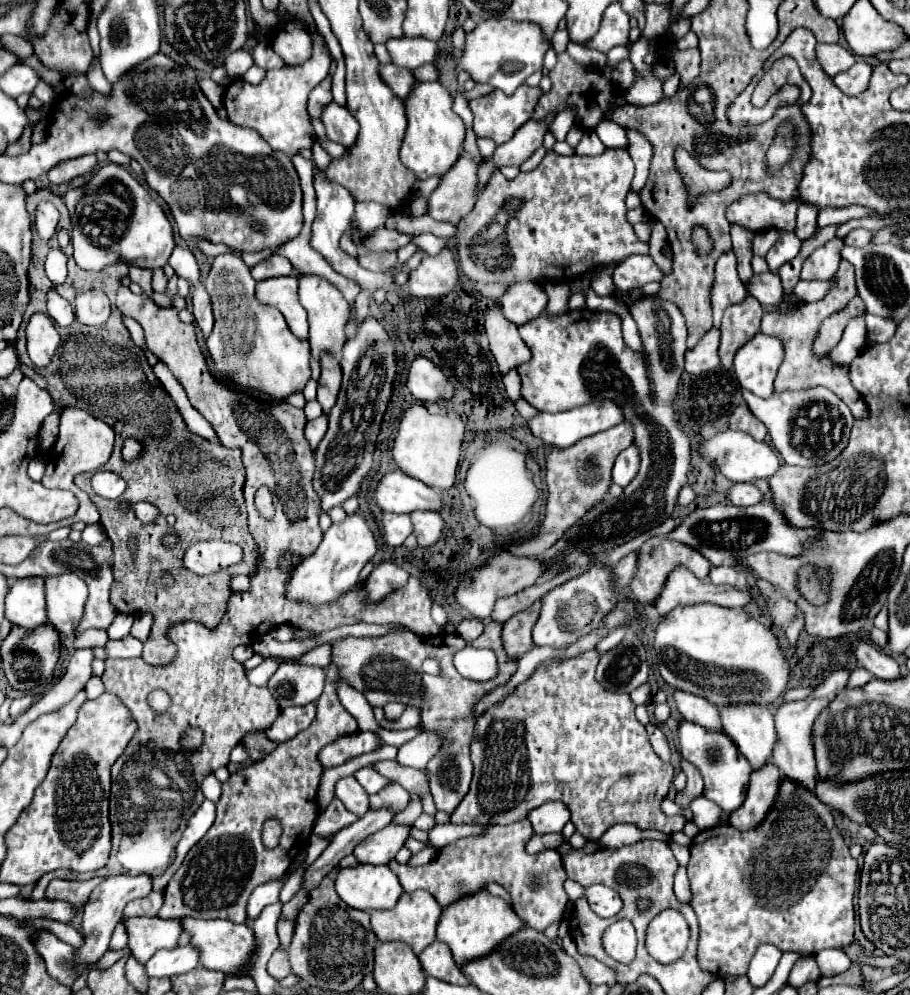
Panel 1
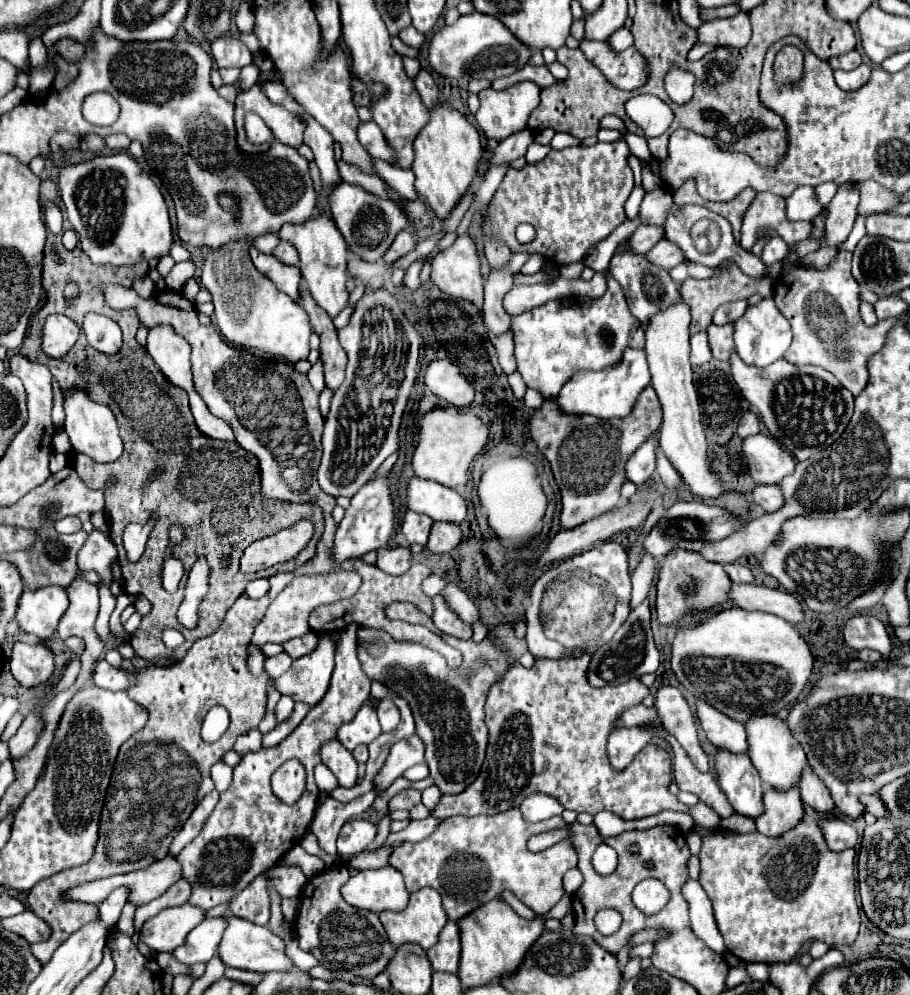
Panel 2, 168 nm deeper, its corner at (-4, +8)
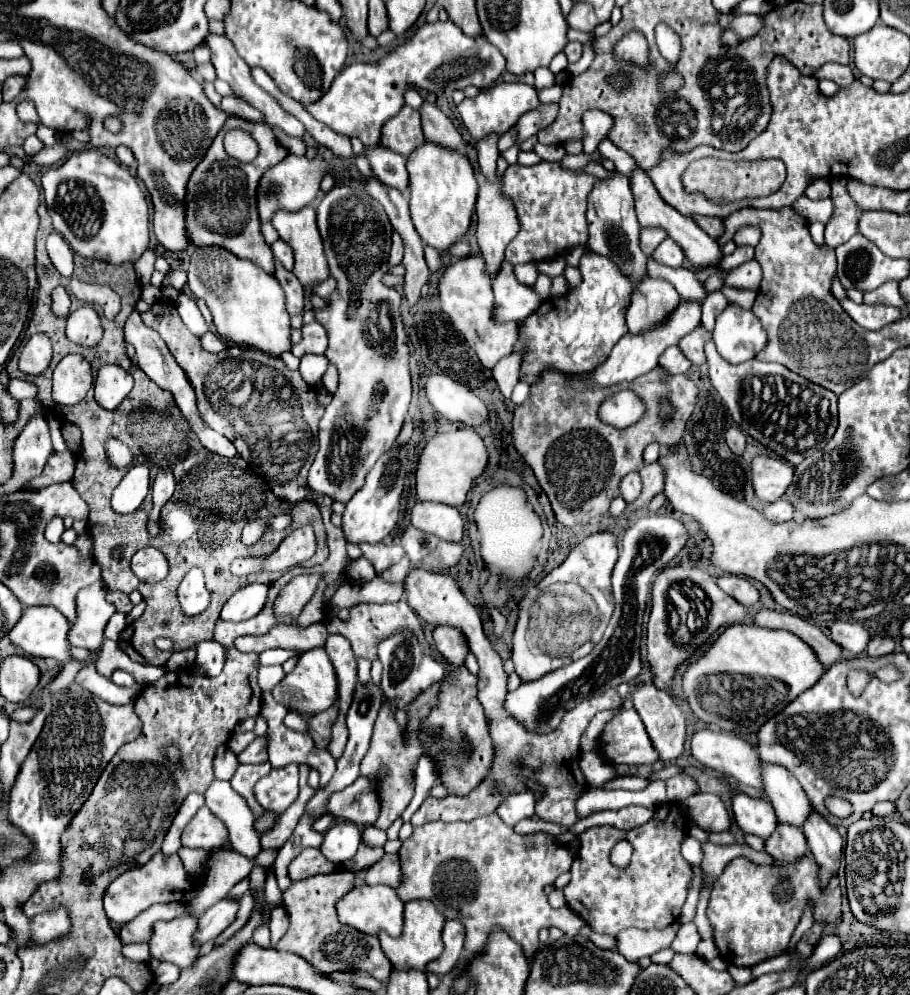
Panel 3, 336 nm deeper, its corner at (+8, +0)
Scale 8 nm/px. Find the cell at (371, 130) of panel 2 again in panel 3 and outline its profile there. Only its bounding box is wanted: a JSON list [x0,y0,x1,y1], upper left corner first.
[366,147,408,193]

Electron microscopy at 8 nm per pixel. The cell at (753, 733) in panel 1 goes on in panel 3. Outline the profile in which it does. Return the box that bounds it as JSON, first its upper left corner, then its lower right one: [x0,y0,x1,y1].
[762,763,812,829]

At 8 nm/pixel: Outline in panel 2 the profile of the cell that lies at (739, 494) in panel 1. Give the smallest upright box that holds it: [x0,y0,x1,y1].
[752,485,784,511]

